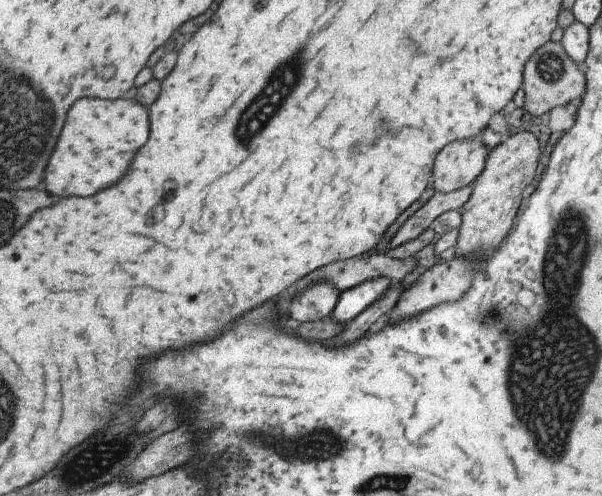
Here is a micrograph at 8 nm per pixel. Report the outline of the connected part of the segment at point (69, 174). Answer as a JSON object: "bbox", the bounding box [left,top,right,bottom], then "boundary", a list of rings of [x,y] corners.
{"bbox":[42,99,148,197],"boundary":[[[78,99],[66,113],[64,127],[44,167],[42,185],[54,197],[94,195],[122,177],[134,153],[146,143],[146,137],[148,113],[136,101]]]}

